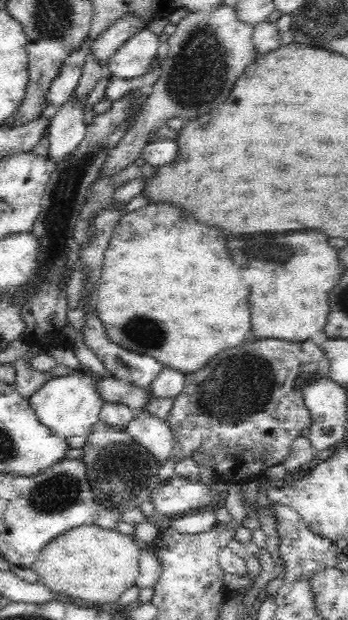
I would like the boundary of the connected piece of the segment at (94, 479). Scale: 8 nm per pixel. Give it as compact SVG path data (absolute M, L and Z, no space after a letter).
M98 421L86 437L82 452L84 454L81 461L86 467L86 478L95 498L102 506L114 506L117 507L117 512L123 513L128 508L139 507L142 502L149 500L151 490L159 485L157 476L161 464L147 448L117 427Z

